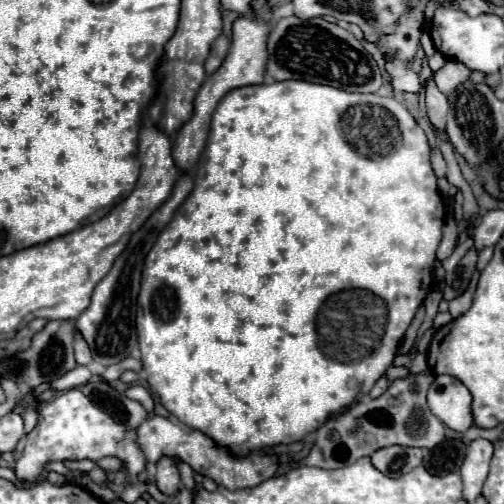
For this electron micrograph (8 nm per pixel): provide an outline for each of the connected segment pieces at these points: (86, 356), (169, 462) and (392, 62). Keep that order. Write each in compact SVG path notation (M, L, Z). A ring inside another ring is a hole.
M75 333L75 359L77 359L79 365L89 365L91 363L91 351L89 351L85 339L79 333Z
M163 457L159 463L157 463L157 475L155 475L155 483L159 487L159 491L163 495L175 495L177 489L179 489L179 469L177 469L177 463L169 457Z
M385 57L385 71L395 93L421 93L421 77L413 71L411 63L399 63L399 59Z

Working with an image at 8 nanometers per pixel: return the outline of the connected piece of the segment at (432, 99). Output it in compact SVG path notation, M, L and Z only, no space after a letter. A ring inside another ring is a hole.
M429 77L425 85L425 103L427 103L431 125L435 127L437 133L445 133L445 113L449 109L449 103L447 97L437 89L433 77Z

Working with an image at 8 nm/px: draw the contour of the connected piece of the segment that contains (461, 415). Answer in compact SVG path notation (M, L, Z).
M435 375L435 381L429 387L427 403L431 411L453 431L467 431L473 425L469 409L471 393L451 375Z

